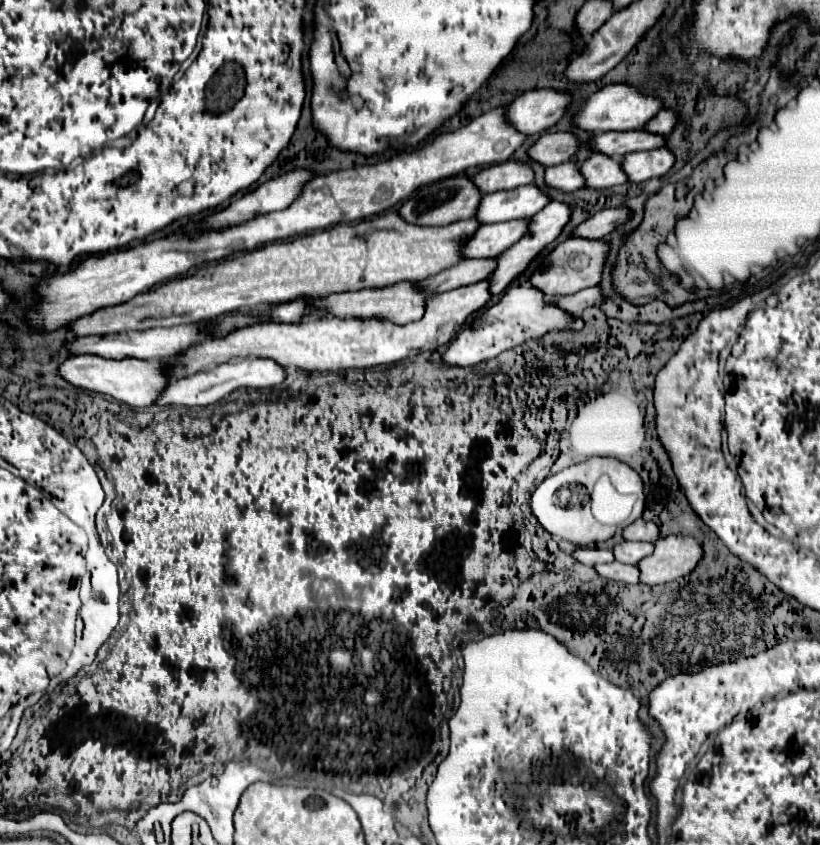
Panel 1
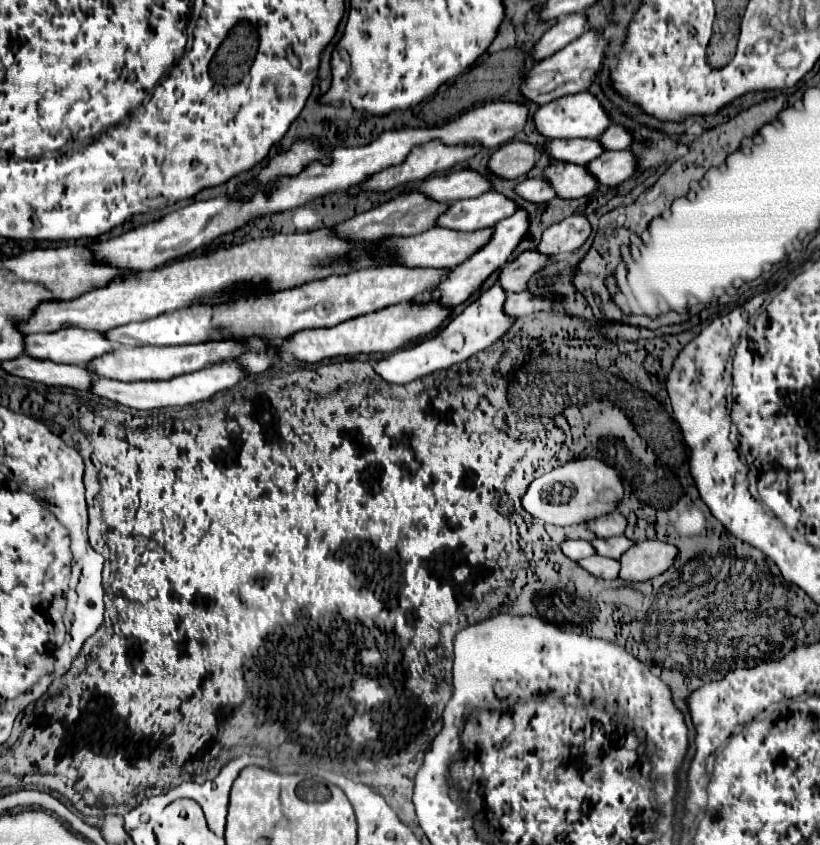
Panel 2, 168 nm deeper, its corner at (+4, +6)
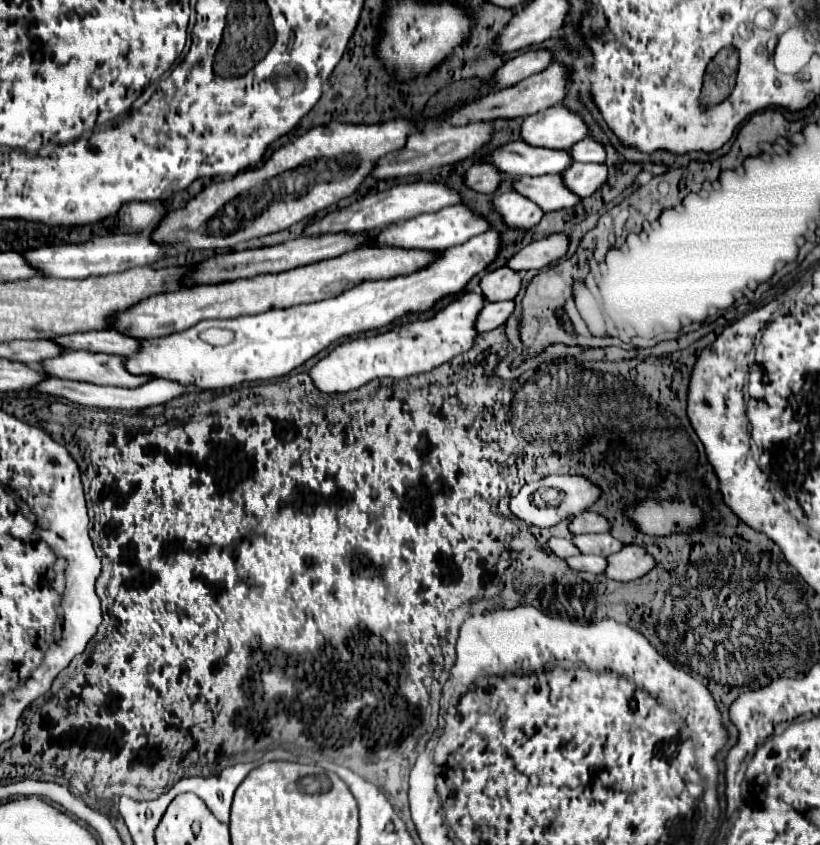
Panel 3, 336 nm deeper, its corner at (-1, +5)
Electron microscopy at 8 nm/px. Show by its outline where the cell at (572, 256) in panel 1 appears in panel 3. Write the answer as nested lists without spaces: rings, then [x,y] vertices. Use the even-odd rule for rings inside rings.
[[[500,267],[480,279],[480,289],[486,301],[512,301],[520,291],[520,275]]]

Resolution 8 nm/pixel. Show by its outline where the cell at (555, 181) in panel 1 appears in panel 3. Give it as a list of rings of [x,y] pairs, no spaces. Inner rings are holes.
[[[496,193],[492,199],[492,209],[502,217],[508,229],[530,229],[542,219],[542,211],[526,197],[518,193]]]

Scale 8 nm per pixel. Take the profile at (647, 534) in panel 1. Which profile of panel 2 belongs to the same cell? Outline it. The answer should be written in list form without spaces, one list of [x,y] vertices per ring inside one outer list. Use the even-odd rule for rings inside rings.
[[[613,512],[609,516],[603,516],[601,520],[595,520],[593,524],[589,524],[589,530],[595,532],[601,538],[611,538],[611,536],[619,536],[625,534],[627,528],[627,518],[621,512]]]

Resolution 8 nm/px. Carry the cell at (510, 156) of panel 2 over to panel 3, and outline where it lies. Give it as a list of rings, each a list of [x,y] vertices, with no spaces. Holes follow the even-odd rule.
[[[474,163],[464,173],[466,187],[474,189],[476,193],[494,193],[500,185],[500,179],[502,179],[502,173],[498,175],[498,169],[494,169],[494,165],[486,165],[486,163]]]

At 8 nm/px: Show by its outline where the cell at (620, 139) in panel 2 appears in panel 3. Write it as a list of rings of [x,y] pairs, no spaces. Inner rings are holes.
[[[584,139],[570,149],[570,155],[572,161],[580,161],[580,163],[604,163],[606,149],[592,139]]]

